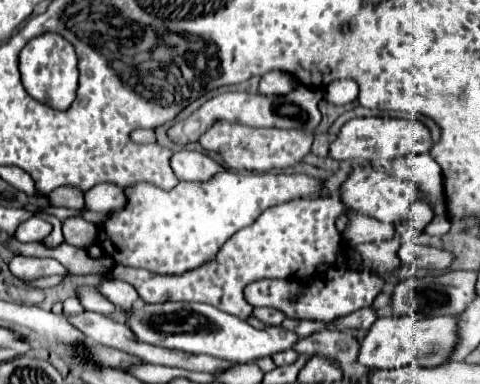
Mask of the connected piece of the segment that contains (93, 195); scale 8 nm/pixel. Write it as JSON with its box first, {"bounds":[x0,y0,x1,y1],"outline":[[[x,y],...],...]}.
{"bounds":[85,184,127,212],"outline":[[[113,184],[93,186],[85,194],[85,208],[95,210],[95,212],[113,212],[113,210],[123,208],[125,202],[127,202],[125,192]]]}

